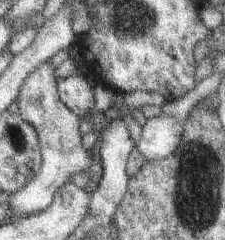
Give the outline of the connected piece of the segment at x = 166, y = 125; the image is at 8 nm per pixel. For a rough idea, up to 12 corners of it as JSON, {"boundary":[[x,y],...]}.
{"boundary":[[150,118],[134,149],[147,161],[167,158],[185,122]]}

